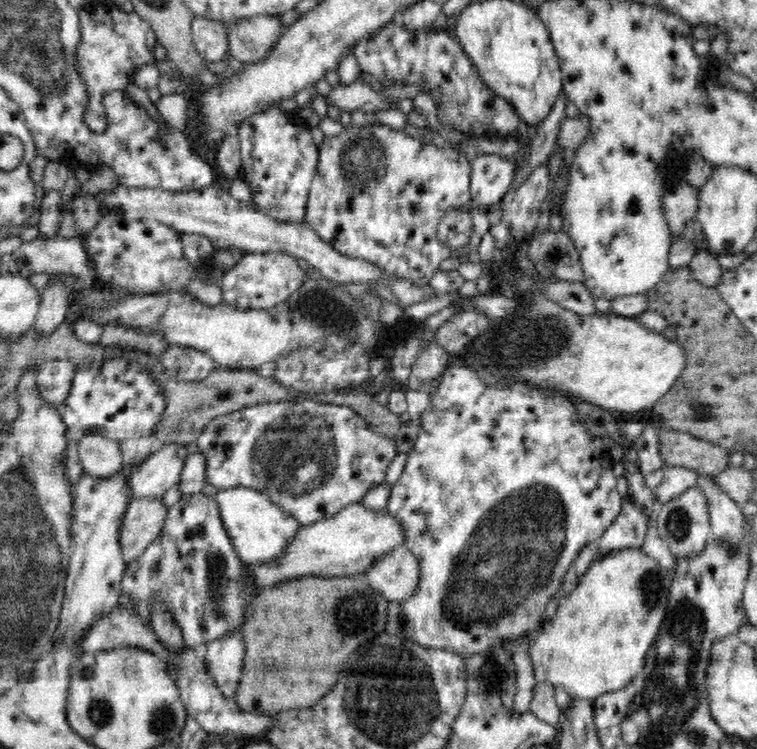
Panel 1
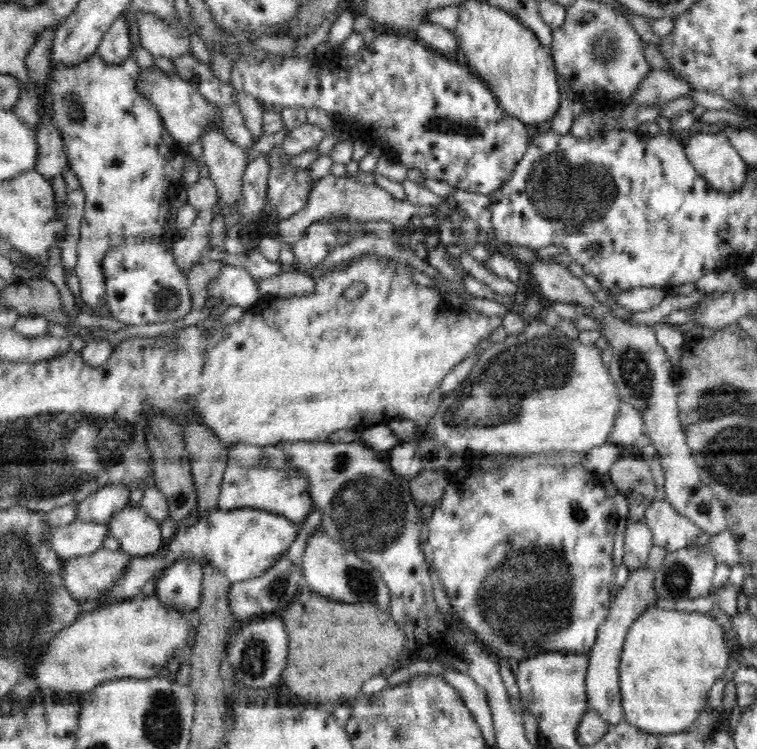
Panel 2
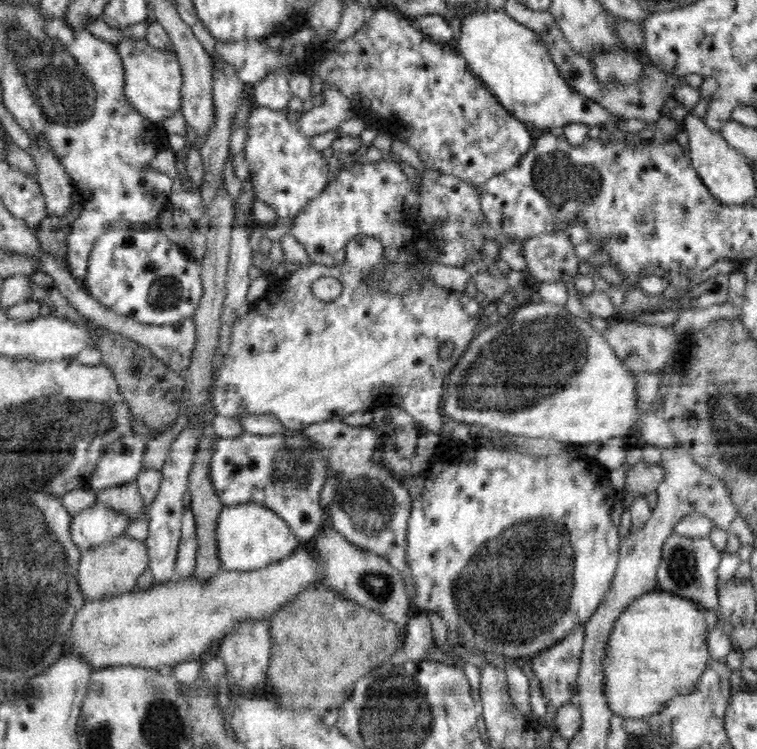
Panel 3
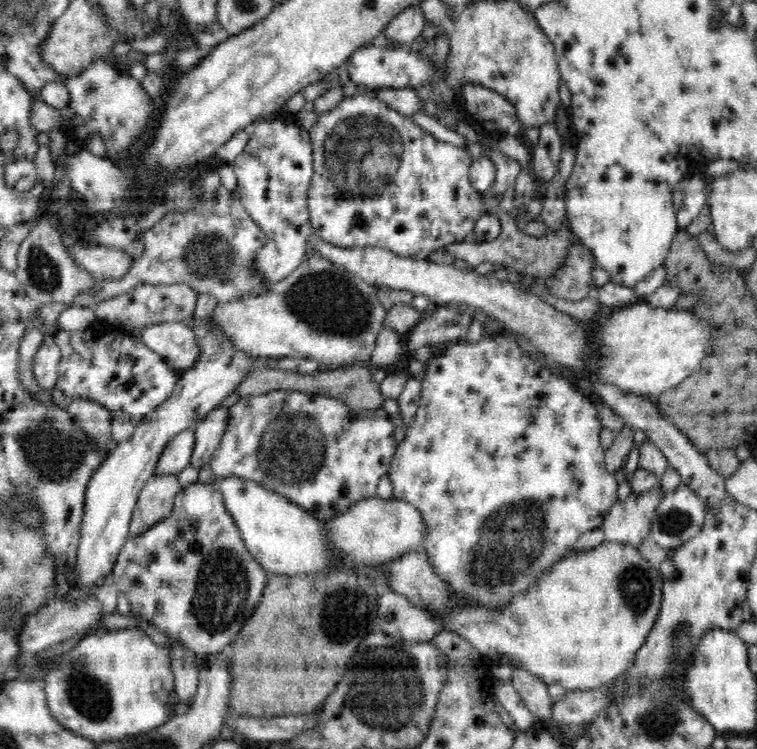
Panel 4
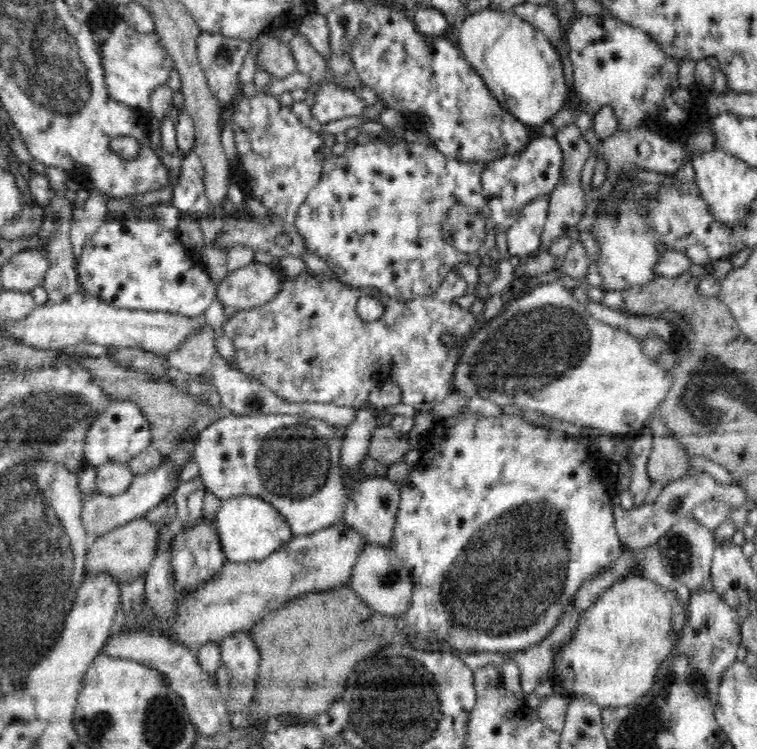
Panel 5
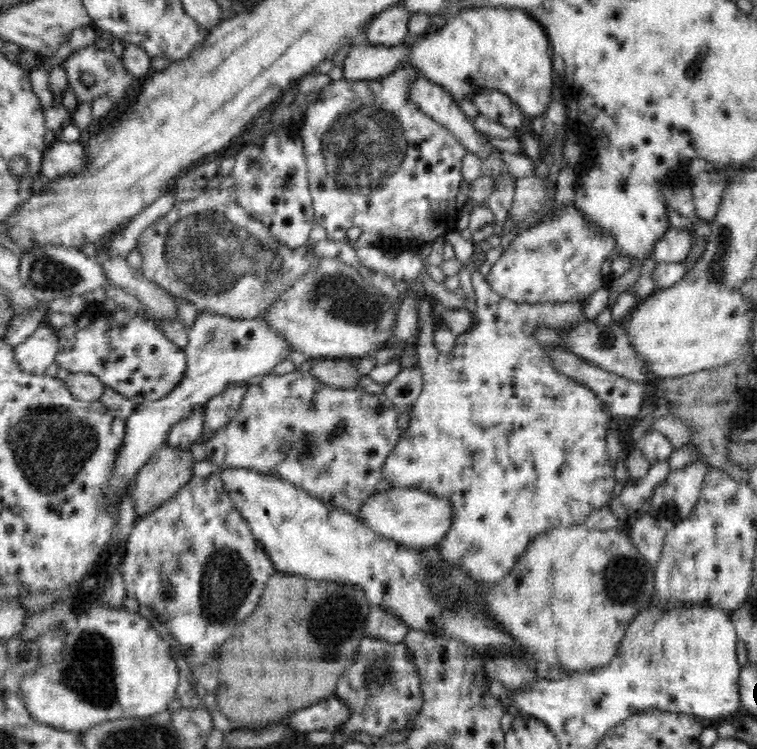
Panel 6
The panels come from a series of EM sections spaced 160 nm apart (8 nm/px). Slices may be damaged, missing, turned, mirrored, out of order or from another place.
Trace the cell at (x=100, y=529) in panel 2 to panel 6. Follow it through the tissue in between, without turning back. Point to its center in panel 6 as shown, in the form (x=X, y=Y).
(x=186, y=431)

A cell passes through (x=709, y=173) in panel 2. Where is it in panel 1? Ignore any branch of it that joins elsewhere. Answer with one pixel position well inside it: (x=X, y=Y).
(x=729, y=208)

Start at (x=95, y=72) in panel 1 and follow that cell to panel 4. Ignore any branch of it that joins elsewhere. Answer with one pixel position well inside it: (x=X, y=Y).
(x=77, y=39)

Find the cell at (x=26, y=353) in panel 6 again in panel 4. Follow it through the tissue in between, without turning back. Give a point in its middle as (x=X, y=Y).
(x=46, y=362)

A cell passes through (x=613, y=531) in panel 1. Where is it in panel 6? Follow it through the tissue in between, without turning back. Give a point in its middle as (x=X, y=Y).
(x=636, y=500)

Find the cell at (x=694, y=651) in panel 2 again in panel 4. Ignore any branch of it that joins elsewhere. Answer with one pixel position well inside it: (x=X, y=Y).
(x=580, y=625)

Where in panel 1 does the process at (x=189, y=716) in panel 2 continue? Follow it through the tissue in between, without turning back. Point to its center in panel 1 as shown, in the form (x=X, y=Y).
(x=124, y=699)

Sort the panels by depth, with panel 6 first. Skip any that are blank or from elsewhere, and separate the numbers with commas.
6, 4, 1, 5, 3, 2

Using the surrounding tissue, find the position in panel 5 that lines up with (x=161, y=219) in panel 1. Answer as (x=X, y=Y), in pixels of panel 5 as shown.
(x=154, y=218)

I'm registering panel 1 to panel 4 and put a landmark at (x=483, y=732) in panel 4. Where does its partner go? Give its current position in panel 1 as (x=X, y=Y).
(x=486, y=735)

